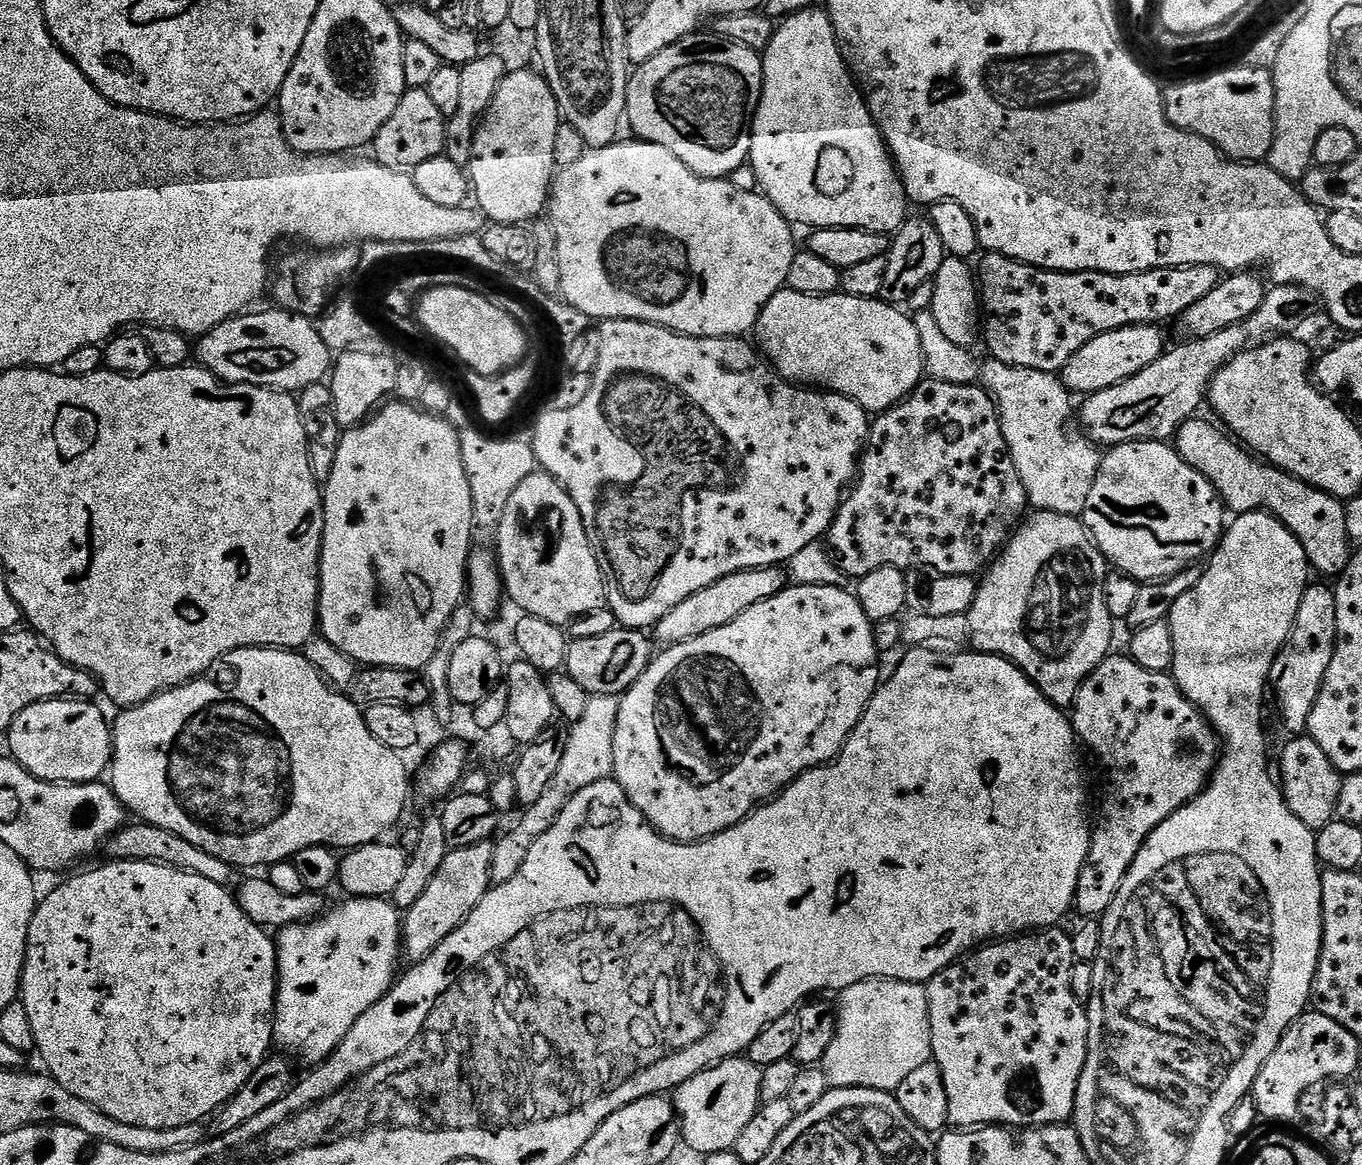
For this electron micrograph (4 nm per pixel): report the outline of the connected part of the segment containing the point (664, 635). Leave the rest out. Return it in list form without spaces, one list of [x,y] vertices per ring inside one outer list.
[[[783,567],[775,568],[755,568],[754,570],[744,570],[735,572],[710,586],[706,590],[698,590],[698,594],[690,594],[686,602],[678,602],[666,618],[662,618],[654,626],[655,639],[661,640],[661,645],[671,646],[681,644],[690,638],[698,638],[702,634],[710,634],[710,630],[718,630],[718,626],[726,626],[738,618],[738,614],[743,614],[745,610],[750,610],[750,606],[758,606],[758,602],[766,602],[766,598],[774,598],[786,587],[786,572]]]

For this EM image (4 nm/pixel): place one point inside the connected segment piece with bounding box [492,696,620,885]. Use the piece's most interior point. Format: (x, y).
(589, 756)

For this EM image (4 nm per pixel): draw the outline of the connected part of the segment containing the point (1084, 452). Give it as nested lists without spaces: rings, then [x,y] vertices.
[[[991,358],[983,361],[980,369],[979,383],[987,388],[994,397],[1000,414],[1002,434],[1006,438],[1006,446],[1010,450],[1010,458],[1018,470],[1018,478],[1022,478],[1022,486],[1028,495],[1029,505],[1040,512],[1053,512],[1063,516],[1079,517],[1086,506],[1086,498],[1090,498],[1090,486],[1100,469],[1102,452],[1087,436],[1079,431],[1067,432],[1064,427],[1068,419],[1073,419],[1073,393],[1064,387],[1059,375],[1030,370],[1029,368],[1011,368]]]

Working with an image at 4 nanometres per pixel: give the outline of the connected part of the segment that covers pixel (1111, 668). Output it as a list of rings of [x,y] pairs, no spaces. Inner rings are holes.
[[[1127,654],[1116,655],[1108,655],[1085,678],[1084,684],[1078,690],[1076,700],[1072,703],[1070,709],[1070,719],[1072,721],[1072,728],[1076,731],[1077,741],[1083,745],[1086,752],[1086,747],[1088,747],[1088,752],[1096,759],[1096,768],[1100,771],[1100,813],[1097,816],[1095,813],[1094,816],[1090,854],[1086,858],[1084,869],[1078,878],[1078,890],[1076,891],[1076,903],[1074,905],[1075,911],[1077,913],[1080,911],[1082,914],[1081,917],[1084,918],[1103,917],[1104,911],[1114,902],[1114,898],[1118,894],[1118,890],[1122,886],[1122,882],[1126,878],[1126,874],[1130,870],[1134,858],[1138,858],[1138,850],[1142,850],[1146,838],[1150,838],[1150,834],[1154,834],[1154,830],[1158,830],[1158,826],[1162,826],[1162,822],[1166,822],[1166,818],[1170,818],[1170,814],[1174,814],[1183,804],[1188,804],[1208,785],[1213,772],[1216,771],[1222,751],[1222,744],[1216,735],[1216,731],[1212,729],[1211,724],[1208,723],[1203,714],[1184,697],[1182,690],[1176,685],[1176,681],[1172,679],[1168,672],[1146,670],[1146,666],[1138,666],[1138,662],[1134,662],[1131,656]]]

